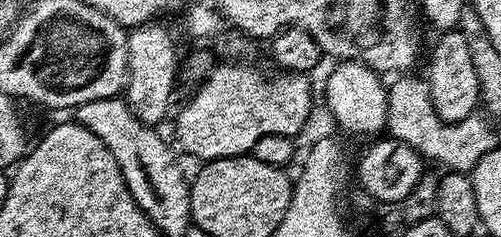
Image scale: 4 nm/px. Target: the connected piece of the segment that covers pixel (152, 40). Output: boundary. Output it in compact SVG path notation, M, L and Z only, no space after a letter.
M145 24L133 29L128 36L128 80L126 101L139 122L153 128L168 114L172 106L172 93L176 90L178 78L178 58L176 62L176 42L172 34L160 24Z

